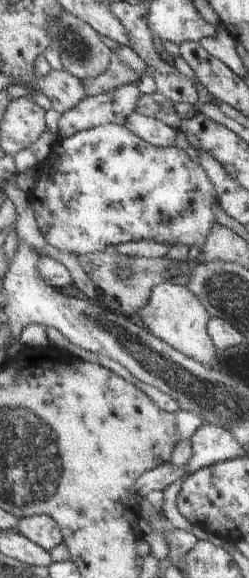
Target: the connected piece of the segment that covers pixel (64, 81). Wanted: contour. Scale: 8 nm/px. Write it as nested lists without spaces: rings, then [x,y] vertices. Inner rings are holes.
[[[51,69],[47,74],[39,75],[33,80],[30,87],[45,95],[50,100],[52,108],[61,114],[75,109],[86,97],[83,80],[67,70]]]

